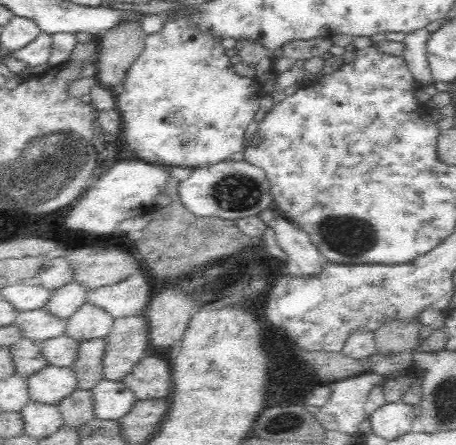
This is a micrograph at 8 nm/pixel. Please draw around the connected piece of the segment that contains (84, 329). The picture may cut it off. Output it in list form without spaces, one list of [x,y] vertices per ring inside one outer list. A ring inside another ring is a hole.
[[[82,305],[68,317],[65,333],[78,343],[104,338],[112,328],[113,318],[94,305]]]

